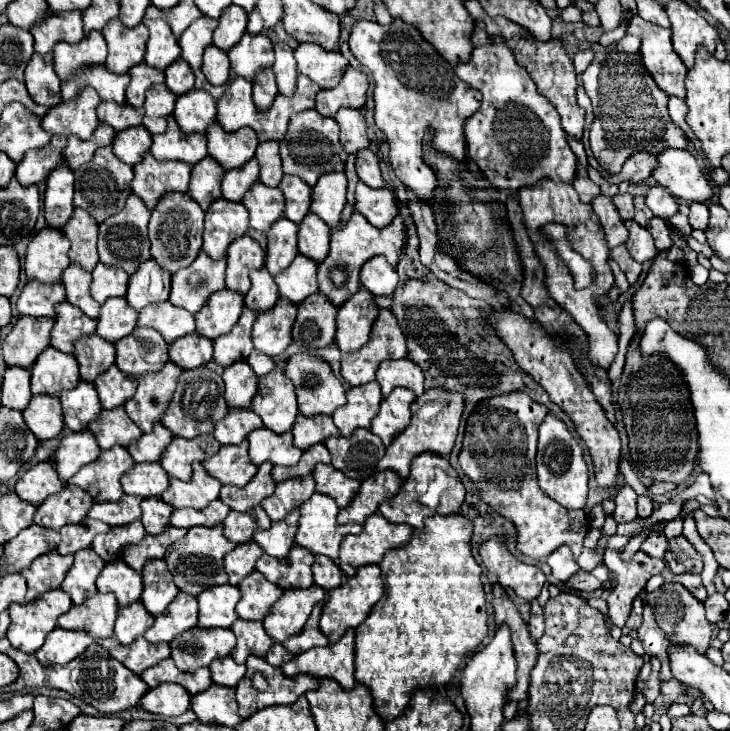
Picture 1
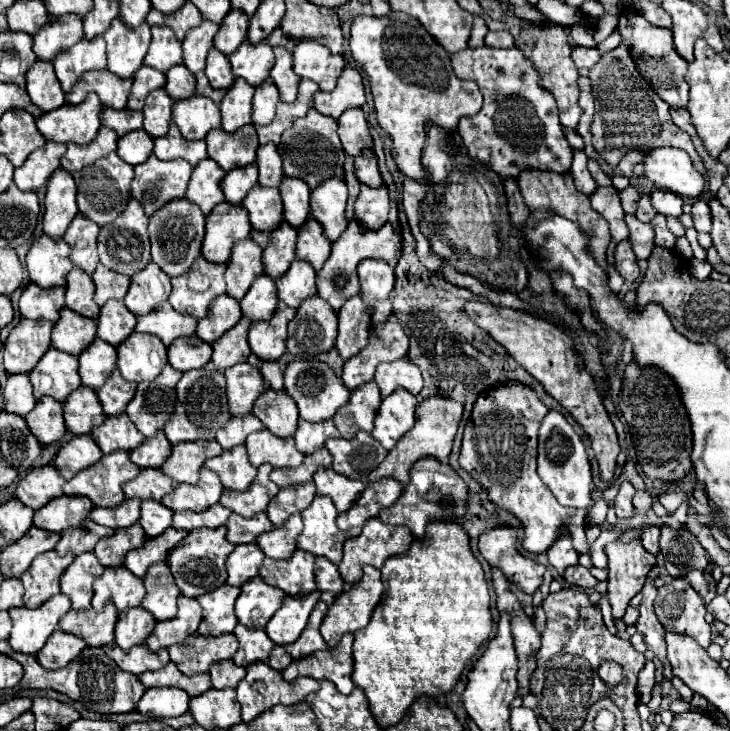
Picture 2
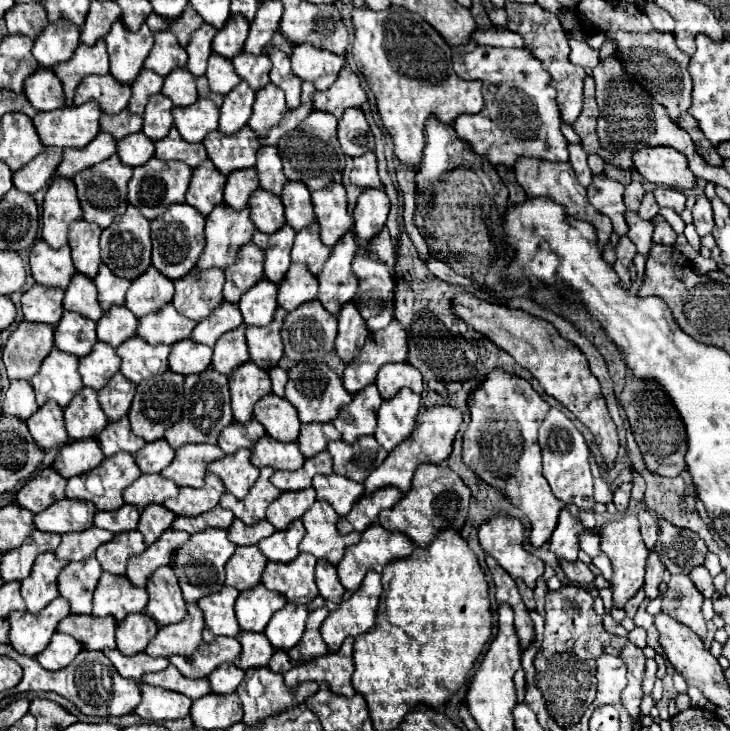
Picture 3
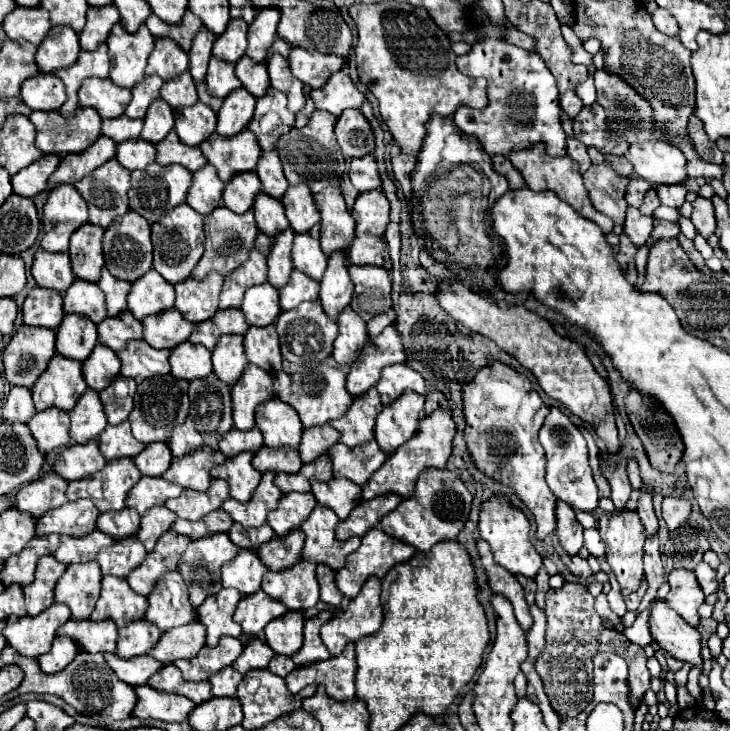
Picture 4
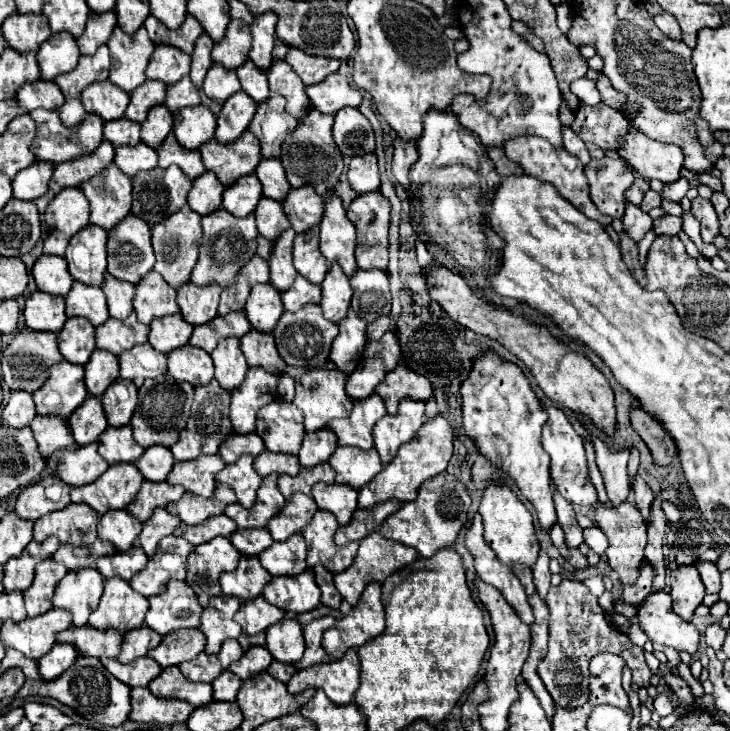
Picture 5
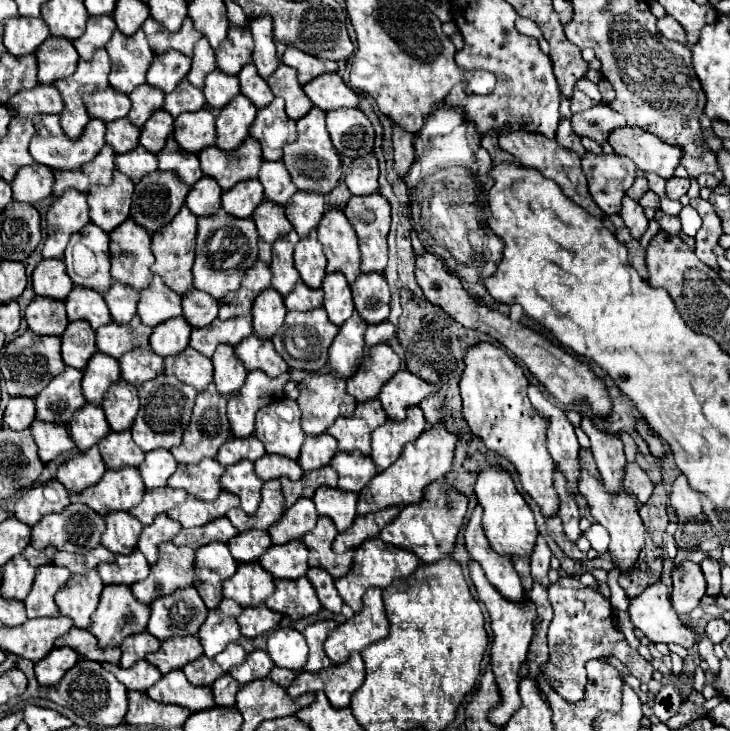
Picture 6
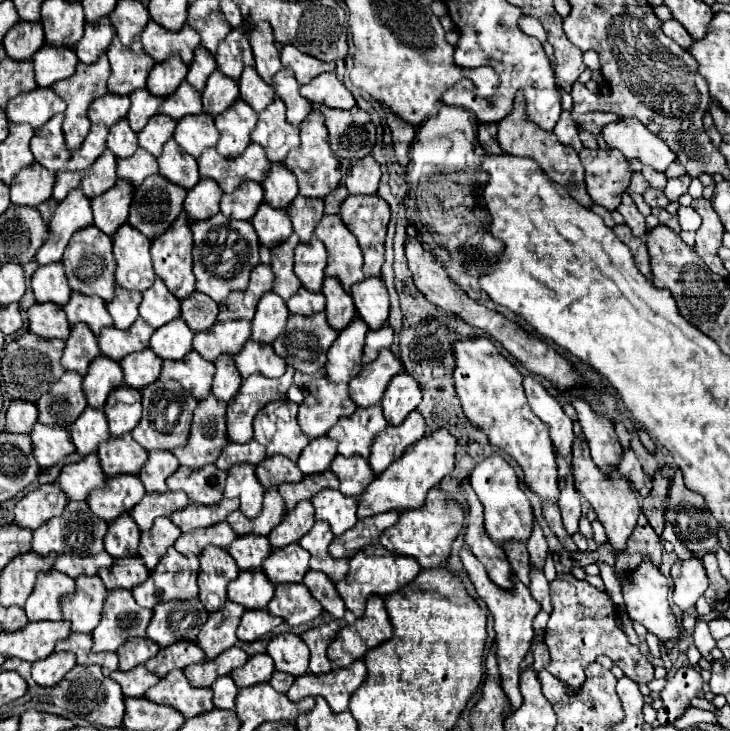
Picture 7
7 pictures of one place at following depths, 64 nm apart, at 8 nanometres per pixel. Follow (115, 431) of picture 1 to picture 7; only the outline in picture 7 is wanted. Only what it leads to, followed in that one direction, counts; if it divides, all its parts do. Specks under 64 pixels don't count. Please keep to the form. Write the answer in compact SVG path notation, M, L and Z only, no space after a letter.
M130 434L110 438L100 444L98 456L106 476L138 474L144 462L148 460L148 452Z

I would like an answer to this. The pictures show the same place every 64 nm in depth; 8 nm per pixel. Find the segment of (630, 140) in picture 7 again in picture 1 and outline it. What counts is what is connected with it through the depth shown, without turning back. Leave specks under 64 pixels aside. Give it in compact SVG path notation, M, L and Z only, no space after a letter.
M668 150L658 156L658 170L652 172L656 182L670 190L672 196L686 202L706 202L714 196L714 188L688 150Z

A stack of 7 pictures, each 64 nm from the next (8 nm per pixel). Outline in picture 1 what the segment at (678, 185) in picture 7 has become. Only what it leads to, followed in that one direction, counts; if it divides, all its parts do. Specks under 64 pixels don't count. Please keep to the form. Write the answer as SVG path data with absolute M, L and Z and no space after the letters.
M654 186L646 194L646 204L654 212L654 216L668 220L672 214L678 212L678 202L670 192L664 192L664 188Z

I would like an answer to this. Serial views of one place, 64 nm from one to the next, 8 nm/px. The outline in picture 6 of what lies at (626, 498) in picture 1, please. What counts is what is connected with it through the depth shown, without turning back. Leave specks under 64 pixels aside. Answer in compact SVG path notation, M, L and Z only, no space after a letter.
M582 418L580 426L592 442L592 454L596 460L596 466L600 470L600 476L604 480L606 492L610 494L620 494L624 490L622 480L624 480L624 466L626 466L626 456L624 456L624 444L620 438L610 436L594 428L590 418Z

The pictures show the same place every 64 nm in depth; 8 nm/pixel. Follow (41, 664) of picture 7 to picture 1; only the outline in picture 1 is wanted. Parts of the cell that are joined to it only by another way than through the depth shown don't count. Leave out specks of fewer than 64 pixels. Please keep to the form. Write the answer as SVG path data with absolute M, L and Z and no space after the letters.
M56 628L48 636L44 646L36 652L36 658L40 660L40 664L68 664L70 660L80 656L92 642L92 636L88 636L86 632Z

